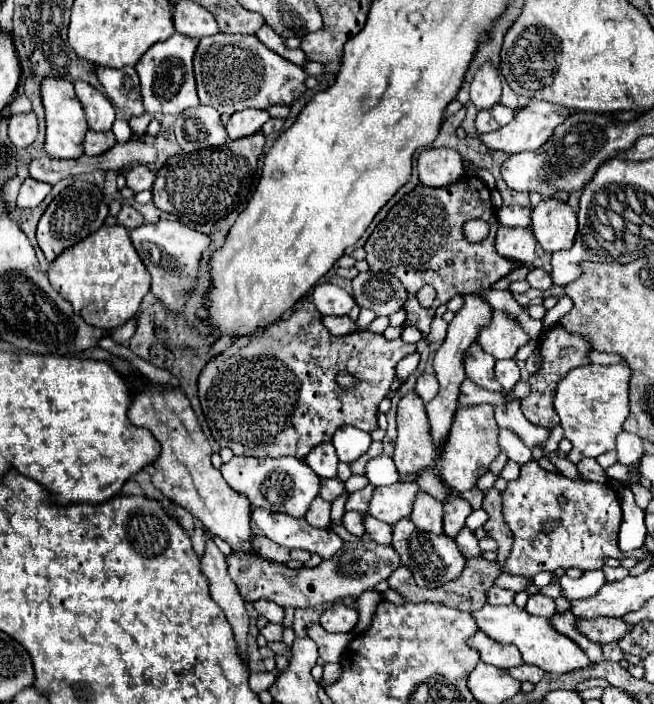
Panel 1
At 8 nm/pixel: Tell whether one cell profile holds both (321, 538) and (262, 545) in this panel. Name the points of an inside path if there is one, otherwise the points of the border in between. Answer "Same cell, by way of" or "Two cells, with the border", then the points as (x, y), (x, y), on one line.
Two cells, with the border (262, 535), (268, 537), (271, 541), (274, 541), (279, 545), (285, 546), (286, 548), (304, 549), (312, 554)

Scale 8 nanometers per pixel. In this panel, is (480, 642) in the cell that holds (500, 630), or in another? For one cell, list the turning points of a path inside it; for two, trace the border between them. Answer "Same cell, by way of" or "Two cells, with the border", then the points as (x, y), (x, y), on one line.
Two cells, with the border (478, 630), (486, 633), (495, 641), (499, 641), (499, 643), (516, 645), (524, 663)

